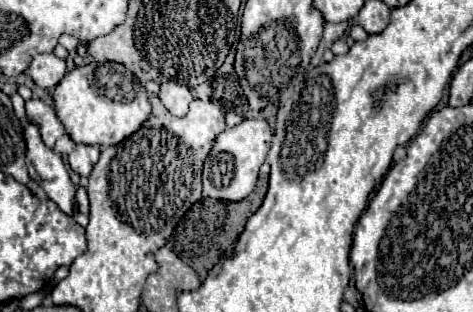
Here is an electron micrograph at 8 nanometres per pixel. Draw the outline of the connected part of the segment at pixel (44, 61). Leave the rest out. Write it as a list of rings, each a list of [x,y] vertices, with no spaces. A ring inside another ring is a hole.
[[[42,53],[32,59],[28,73],[38,87],[52,91],[66,75],[66,63],[52,53],[48,53],[48,55]]]

